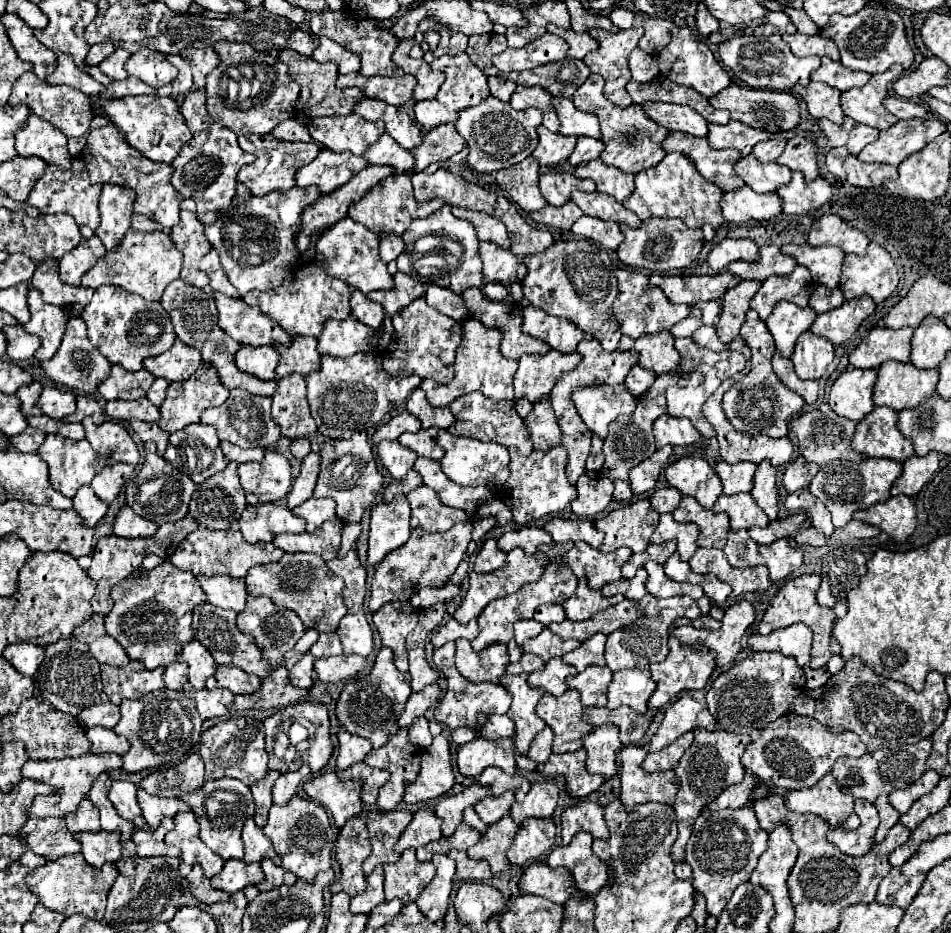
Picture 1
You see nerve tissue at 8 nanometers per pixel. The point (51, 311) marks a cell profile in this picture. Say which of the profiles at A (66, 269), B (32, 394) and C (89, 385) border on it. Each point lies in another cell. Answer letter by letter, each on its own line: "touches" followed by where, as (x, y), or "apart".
A: apart
B: apart
C: touches (59, 344)

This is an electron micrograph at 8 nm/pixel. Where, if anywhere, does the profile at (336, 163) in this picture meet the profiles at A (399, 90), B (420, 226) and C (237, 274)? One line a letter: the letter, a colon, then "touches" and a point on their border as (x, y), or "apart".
A: apart
B: apart
C: touches (310, 185)

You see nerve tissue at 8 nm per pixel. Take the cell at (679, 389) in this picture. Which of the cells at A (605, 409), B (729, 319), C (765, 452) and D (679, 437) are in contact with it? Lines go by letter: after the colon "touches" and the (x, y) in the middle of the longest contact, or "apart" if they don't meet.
A: apart
B: apart
C: touches (703, 413)
D: touches (687, 419)

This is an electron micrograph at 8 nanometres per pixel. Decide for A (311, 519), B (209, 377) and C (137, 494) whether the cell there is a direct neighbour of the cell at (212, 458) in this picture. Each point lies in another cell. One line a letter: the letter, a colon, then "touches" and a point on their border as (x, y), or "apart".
A: apart
B: touches (185, 427)
C: touches (179, 470)

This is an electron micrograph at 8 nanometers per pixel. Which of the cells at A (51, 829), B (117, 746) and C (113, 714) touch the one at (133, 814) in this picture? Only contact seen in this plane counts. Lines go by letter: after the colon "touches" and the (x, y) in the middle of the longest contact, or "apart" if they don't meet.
A: apart
B: apart
C: apart

